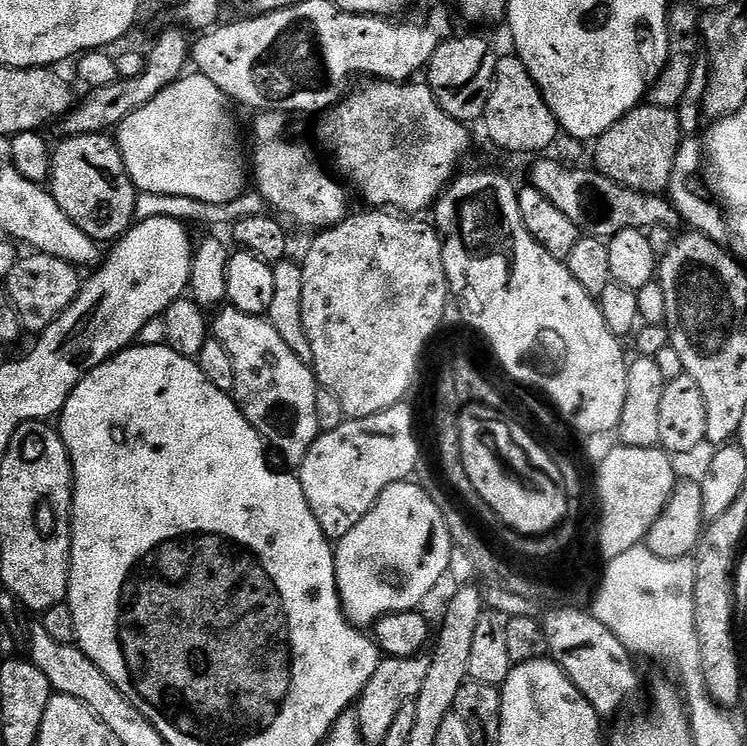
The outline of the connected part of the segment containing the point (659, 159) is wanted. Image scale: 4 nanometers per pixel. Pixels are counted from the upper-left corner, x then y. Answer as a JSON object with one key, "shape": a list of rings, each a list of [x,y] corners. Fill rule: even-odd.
{"shape":[[[644,102],[630,110],[610,130],[594,141],[596,147],[595,171],[606,178],[639,192],[664,194],[669,191],[674,174],[674,162],[682,143],[680,117],[673,109],[659,108]]]}

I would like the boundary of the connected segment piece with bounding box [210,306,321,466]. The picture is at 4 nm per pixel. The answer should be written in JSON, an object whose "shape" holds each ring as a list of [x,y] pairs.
{"shape":[[[231,306],[221,307],[211,317],[210,336],[222,342],[230,362],[234,362],[231,395],[242,415],[259,432],[261,440],[271,447],[273,444],[284,455],[285,462],[292,464],[288,466],[299,466],[321,433],[316,373],[282,342],[278,330],[264,316],[251,316]]]}

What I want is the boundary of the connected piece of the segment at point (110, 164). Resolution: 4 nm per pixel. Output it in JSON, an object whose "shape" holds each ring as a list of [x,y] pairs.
{"shape":[[[108,134],[69,136],[61,141],[52,152],[52,196],[58,206],[62,206],[66,218],[90,234],[90,238],[98,242],[119,240],[137,219],[138,197],[138,189],[126,170],[119,143]]]}

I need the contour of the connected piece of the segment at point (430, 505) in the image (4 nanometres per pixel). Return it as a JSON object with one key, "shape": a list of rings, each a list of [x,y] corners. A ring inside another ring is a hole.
{"shape":[[[413,482],[392,484],[378,498],[378,502],[335,545],[336,589],[340,595],[340,605],[348,623],[361,629],[375,625],[376,621],[392,612],[411,612],[421,607],[420,603],[432,592],[432,587],[444,580],[453,549],[450,534],[441,512],[441,505],[428,497],[424,488]]]}

